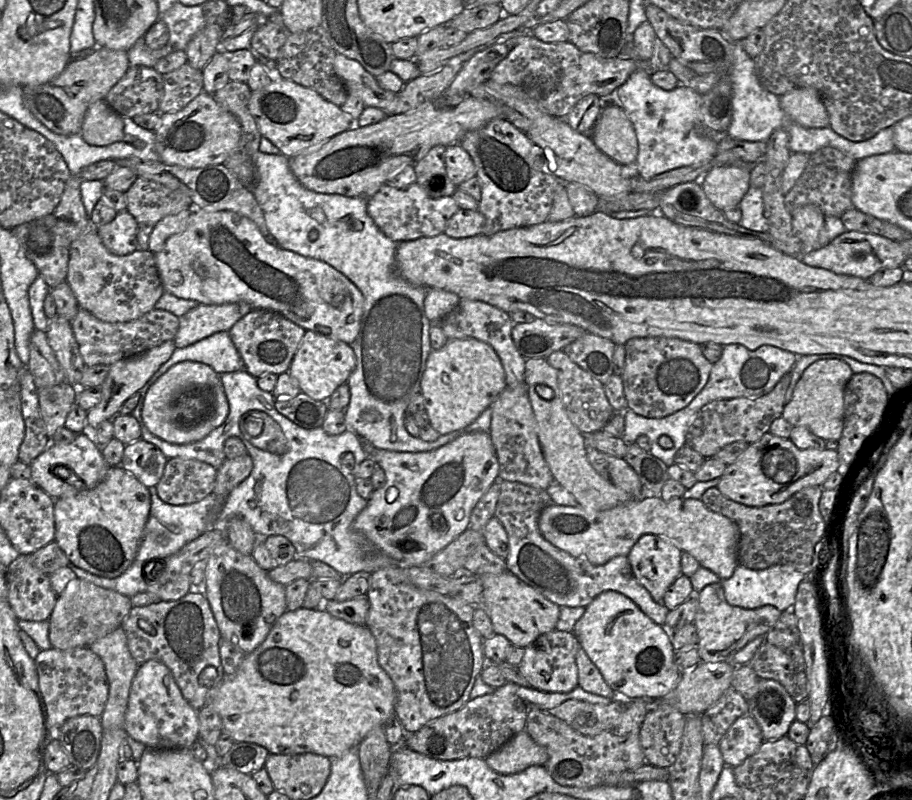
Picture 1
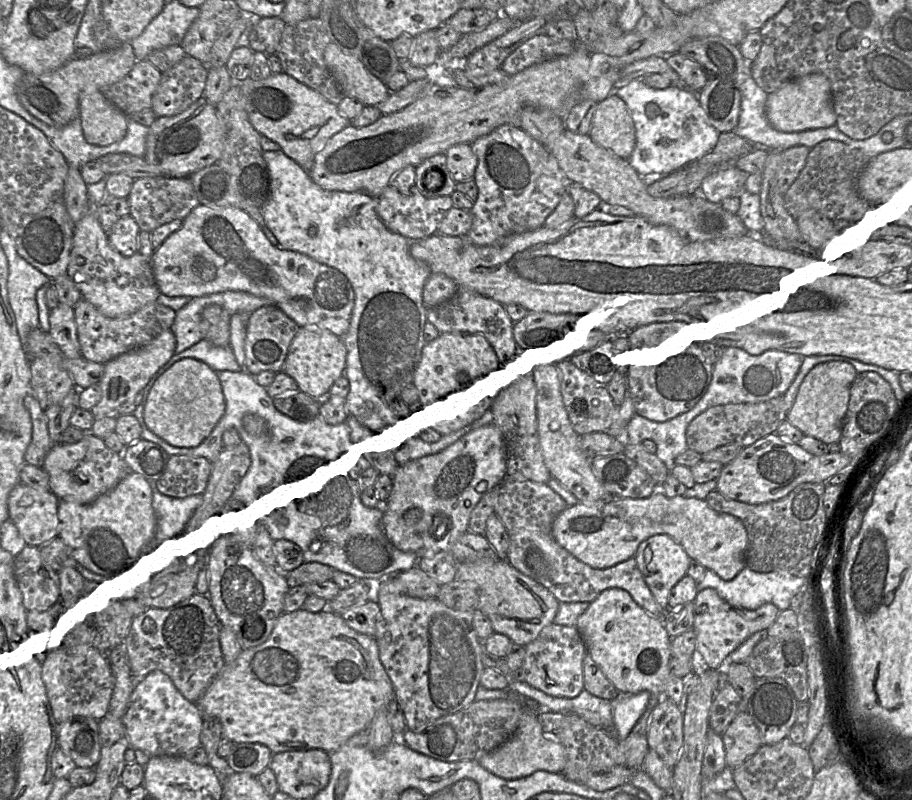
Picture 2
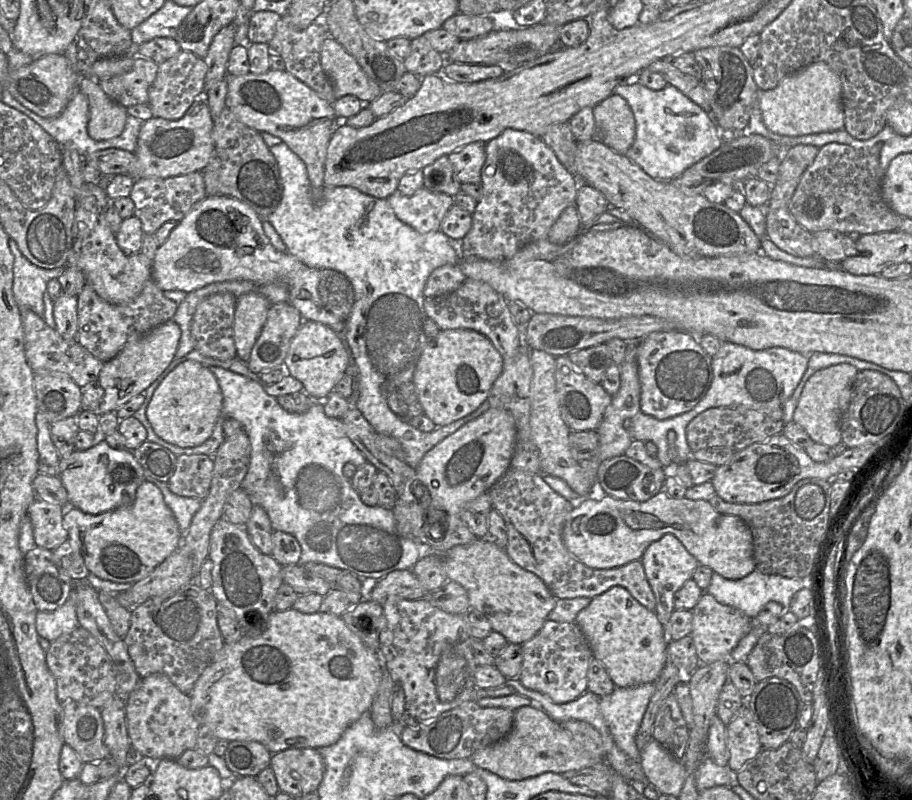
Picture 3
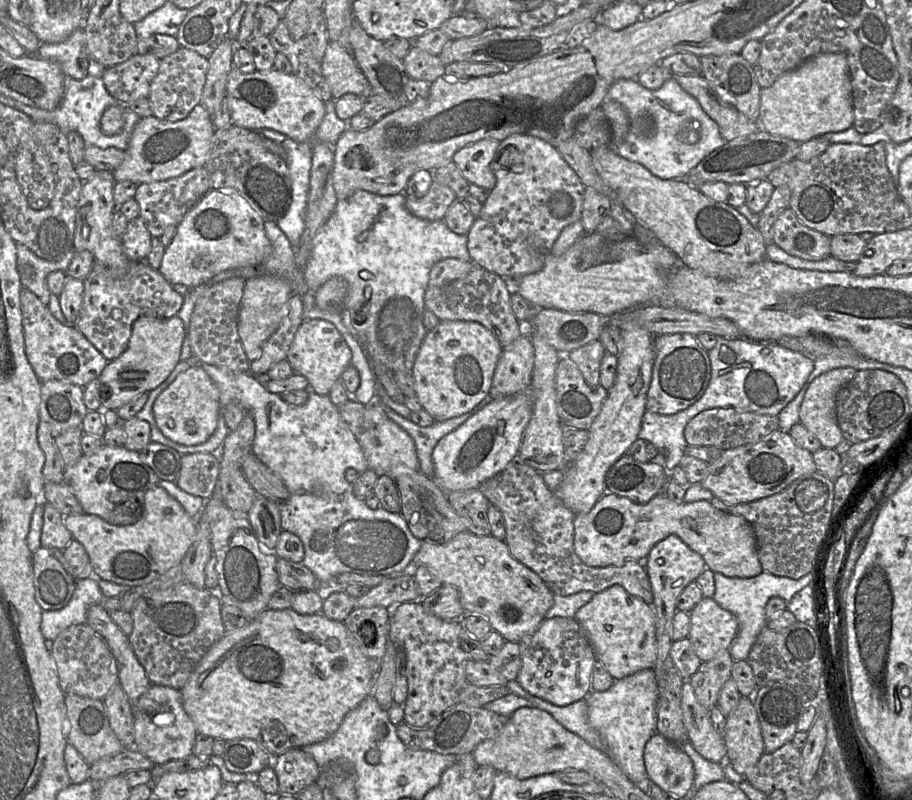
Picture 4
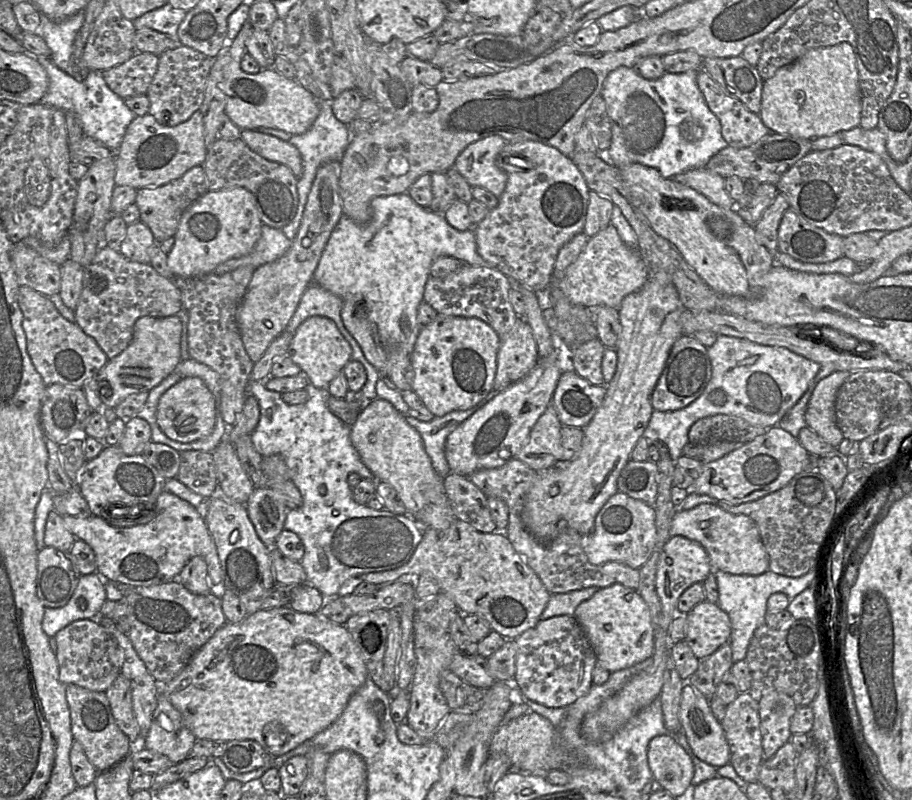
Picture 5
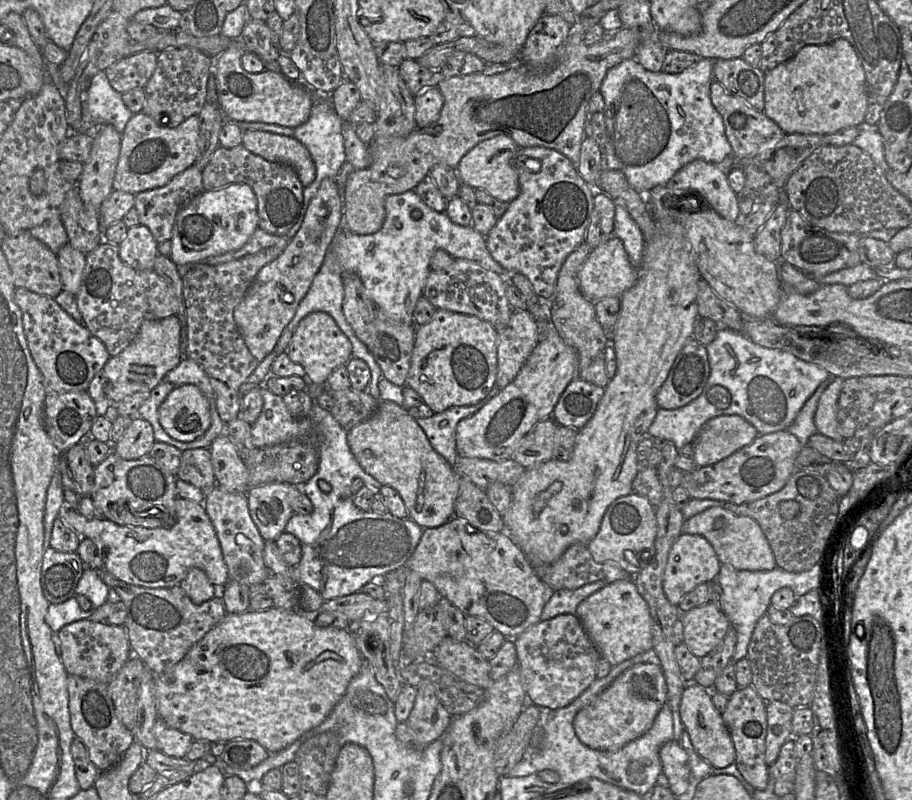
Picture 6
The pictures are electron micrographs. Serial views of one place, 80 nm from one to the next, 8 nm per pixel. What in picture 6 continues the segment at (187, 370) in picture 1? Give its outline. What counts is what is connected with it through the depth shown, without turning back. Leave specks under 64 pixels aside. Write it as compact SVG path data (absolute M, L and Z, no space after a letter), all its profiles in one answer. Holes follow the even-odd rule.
M193 384L175 386L158 409L163 430L180 442L191 442L210 427L209 402Z

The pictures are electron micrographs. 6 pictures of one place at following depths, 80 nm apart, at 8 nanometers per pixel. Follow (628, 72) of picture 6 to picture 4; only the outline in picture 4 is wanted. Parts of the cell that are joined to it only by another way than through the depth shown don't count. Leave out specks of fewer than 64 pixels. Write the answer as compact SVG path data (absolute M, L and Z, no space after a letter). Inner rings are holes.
M667 78L664 84L656 90L643 87L637 79L620 79L610 86L606 100L619 102L627 111L630 119L629 132L620 145L612 146L614 151L627 160L642 164L661 179L685 178L705 157L727 142L720 134L718 124L674 78Z

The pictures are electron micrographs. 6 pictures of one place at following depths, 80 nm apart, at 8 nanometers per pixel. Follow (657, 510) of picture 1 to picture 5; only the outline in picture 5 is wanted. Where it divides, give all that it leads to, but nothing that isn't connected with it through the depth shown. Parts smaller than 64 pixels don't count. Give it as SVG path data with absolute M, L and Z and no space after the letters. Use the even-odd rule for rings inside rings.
M621 492L613 494L596 515L592 531L582 535L581 544L588 561L594 565L616 561L639 570L655 548L655 518L653 506ZM702 503L689 510L679 508L670 524L670 537L675 535L700 543L709 555L712 571L758 576L769 570L769 555L758 526L747 515L731 514L711 503Z

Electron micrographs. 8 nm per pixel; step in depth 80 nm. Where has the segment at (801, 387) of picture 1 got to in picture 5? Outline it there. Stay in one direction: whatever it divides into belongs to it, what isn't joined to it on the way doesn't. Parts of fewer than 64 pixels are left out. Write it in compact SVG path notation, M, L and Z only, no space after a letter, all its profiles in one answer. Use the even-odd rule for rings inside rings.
M834 371L815 387L805 411L806 427L837 448L843 434L837 426L835 402L840 386L850 376L847 371Z

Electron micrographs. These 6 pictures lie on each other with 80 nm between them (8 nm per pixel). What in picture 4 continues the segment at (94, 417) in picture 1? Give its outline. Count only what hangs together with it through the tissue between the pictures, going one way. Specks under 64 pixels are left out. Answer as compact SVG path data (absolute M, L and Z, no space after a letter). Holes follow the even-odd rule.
M177 315L170 318L140 317L132 325L125 351L109 361L100 373L102 410L114 410L159 386L180 361L184 326Z

